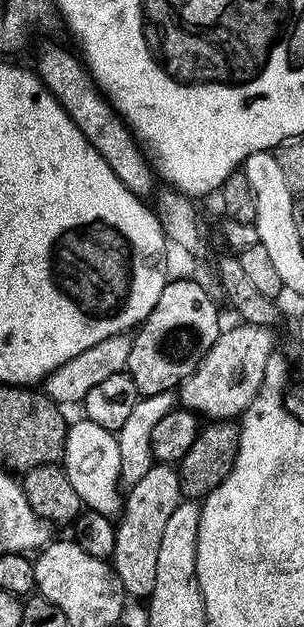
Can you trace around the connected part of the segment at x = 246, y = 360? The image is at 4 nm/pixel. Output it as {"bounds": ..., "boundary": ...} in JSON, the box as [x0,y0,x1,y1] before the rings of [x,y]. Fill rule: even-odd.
{"bounds":[180,325,274,419],"boundary":[[[236,325],[230,330],[229,327],[222,329],[215,344],[211,344],[207,356],[199,360],[195,372],[191,372],[191,376],[187,376],[187,380],[180,384],[180,405],[186,410],[192,410],[202,419],[236,419],[245,413],[251,400],[255,400],[255,396],[261,391],[265,365],[274,353],[274,331],[268,326]]]}

